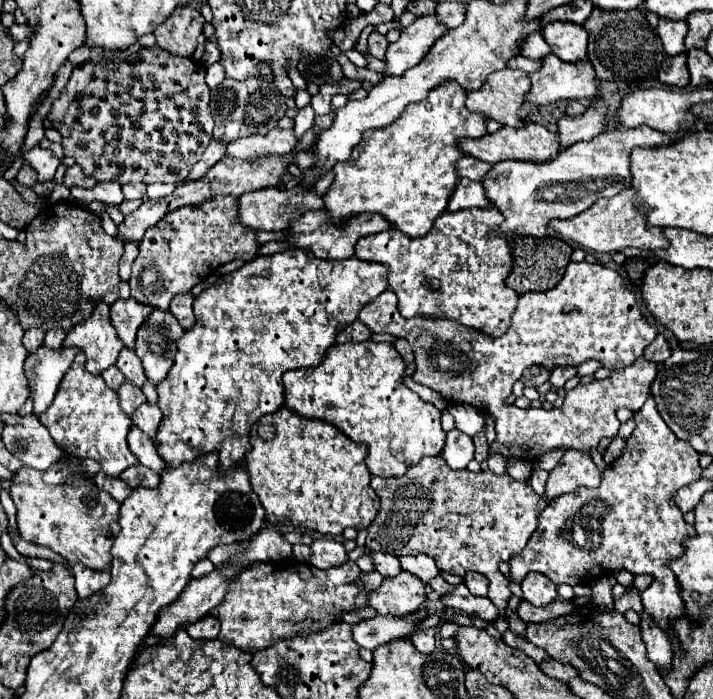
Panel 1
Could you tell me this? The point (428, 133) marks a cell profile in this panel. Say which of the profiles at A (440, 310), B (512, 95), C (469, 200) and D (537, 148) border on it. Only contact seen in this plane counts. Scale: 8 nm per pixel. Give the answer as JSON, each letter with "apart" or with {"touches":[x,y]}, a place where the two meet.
{"A":{"touches":[417,236]},"B":{"touches":[471,110]},"C":{"touches":[452,193]},"D":{"touches":[468,137]}}

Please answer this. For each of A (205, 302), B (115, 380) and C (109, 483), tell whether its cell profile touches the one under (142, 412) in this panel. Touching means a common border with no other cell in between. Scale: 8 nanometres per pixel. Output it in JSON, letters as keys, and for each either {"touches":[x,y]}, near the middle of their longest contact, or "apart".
{"A":{"touches":[160,421]},"B":"apart","C":"apart"}

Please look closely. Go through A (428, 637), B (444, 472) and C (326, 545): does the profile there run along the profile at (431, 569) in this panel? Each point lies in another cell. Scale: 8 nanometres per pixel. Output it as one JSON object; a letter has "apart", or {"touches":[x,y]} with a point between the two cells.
{"A":"apart","B":{"touches":[424,554]},"C":"apart"}

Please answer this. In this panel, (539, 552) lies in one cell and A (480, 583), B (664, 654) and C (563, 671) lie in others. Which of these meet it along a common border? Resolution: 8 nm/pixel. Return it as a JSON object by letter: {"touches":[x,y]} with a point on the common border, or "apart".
{"A":"apart","B":{"touches":[656,622]},"C":"apart"}

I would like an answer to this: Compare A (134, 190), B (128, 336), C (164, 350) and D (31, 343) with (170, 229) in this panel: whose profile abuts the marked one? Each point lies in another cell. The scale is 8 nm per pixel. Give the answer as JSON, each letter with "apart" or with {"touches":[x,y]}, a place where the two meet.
{"A":"apart","B":{"touches":[141,302]},"C":{"touches":[161,309]},"D":"apart"}

